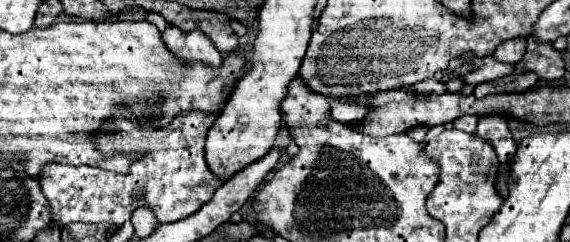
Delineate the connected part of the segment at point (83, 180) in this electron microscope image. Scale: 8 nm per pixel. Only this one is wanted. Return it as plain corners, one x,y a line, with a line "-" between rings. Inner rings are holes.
115,108
113,118
105,120
105,130
93,132
93,142
103,154
143,154
137,158
127,174
103,170
91,166
61,166
47,162
39,176
41,190
51,204
53,220
59,226
71,222
107,222
121,226
131,218
133,208
147,206
153,210
159,222
175,222
197,212
211,200
213,192
223,184
205,162
205,136
217,112
191,112
175,116
167,126
153,128
153,122
145,118
127,116
125,108

